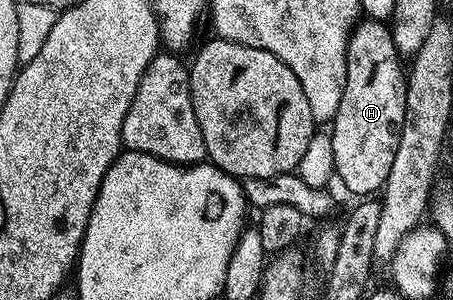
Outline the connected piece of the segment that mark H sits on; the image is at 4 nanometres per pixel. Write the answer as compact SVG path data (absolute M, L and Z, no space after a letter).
M367 19L355 24L355 30L351 32L351 39L347 42L345 93L341 93L341 105L337 105L337 113L329 127L333 141L335 175L353 194L359 195L355 197L371 197L382 192L383 183L393 166L393 157L397 157L397 145L403 132L407 108L407 77L405 63L401 60L403 59L391 35L391 27L386 22Z

